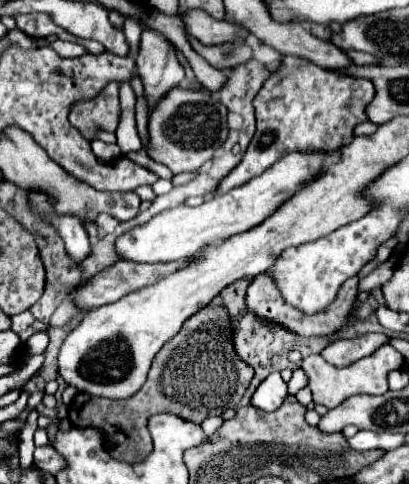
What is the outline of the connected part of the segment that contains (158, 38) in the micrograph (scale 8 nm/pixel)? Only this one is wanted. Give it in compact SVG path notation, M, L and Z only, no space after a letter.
M156 30L142 32L140 52L136 56L138 76L144 84L144 98L148 112L154 110L158 98L168 94L184 78L184 68L180 66L174 46Z

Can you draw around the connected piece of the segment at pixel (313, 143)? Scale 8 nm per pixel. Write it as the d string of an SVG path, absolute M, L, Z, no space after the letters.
M284 56L280 68L264 82L262 90L254 98L254 108L256 108L256 134L242 158L242 162L220 182L218 192L214 194L224 194L230 188L246 184L250 178L260 176L266 168L270 168L278 158L290 152L306 152L306 150L328 150L334 152L342 146L344 136L352 136L354 126L360 122L366 122L366 106L374 98L374 86L366 78L354 78L340 74L336 70L326 70L320 68L312 62L306 62L304 58L298 56Z

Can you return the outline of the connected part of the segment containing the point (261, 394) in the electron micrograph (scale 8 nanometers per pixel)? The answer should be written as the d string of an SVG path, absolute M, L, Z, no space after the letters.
M273 372L256 388L250 404L264 412L272 412L278 408L286 398L286 382L282 380L280 372Z

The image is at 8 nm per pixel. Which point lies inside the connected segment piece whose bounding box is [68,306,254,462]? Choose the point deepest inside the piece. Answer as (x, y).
(197, 374)

